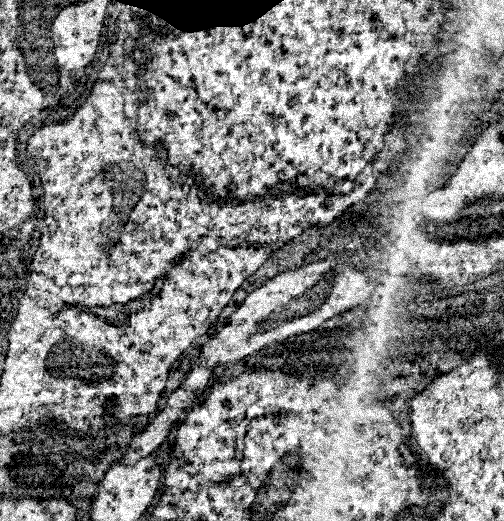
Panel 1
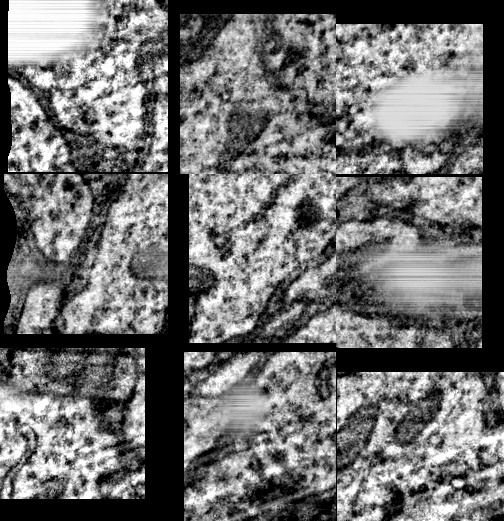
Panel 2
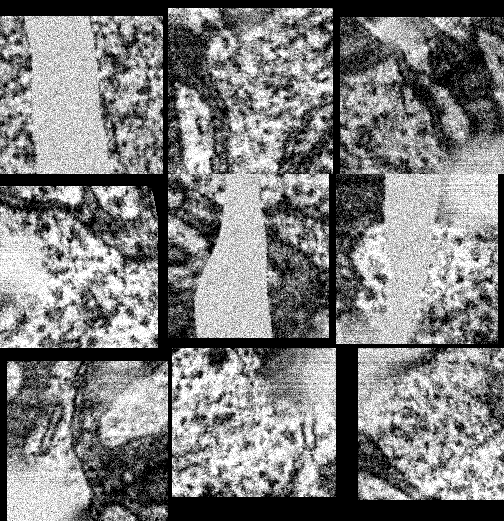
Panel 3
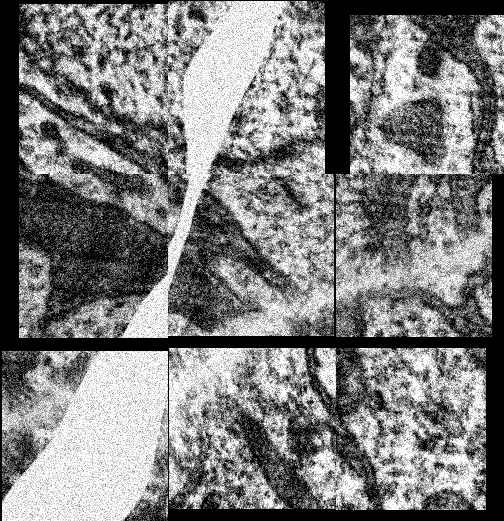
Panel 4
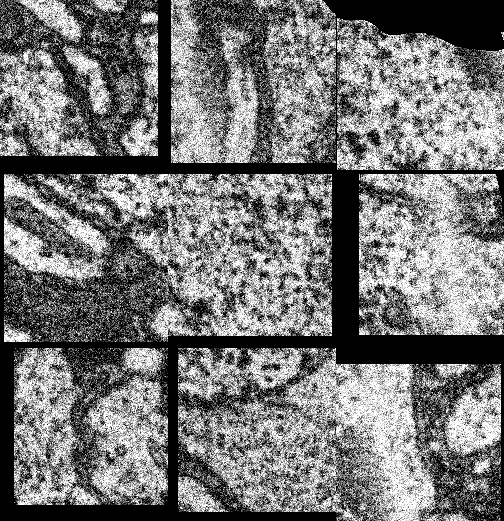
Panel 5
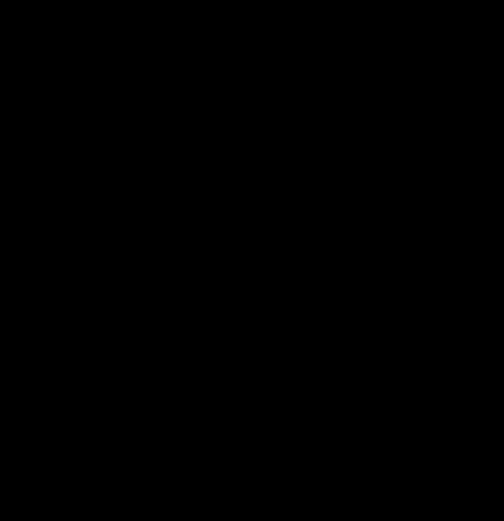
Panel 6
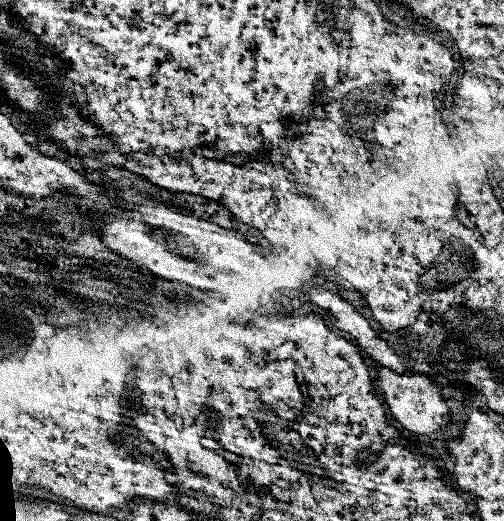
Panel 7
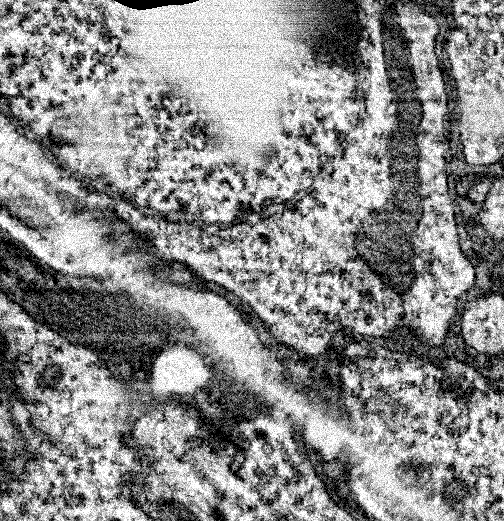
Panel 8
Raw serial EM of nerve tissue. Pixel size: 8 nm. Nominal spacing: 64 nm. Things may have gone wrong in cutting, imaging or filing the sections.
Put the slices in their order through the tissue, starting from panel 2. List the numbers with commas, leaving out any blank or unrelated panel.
2, 1, 7, 4, 3, 5, 8

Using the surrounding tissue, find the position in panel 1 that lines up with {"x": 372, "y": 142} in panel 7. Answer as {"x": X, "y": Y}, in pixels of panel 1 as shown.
{"x": 116, "y": 215}

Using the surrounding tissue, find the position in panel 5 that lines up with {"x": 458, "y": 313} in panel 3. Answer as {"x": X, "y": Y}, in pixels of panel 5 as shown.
{"x": 150, "y": 476}

